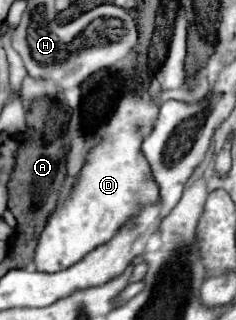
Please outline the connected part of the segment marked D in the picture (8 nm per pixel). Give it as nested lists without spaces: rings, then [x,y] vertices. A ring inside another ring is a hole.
[[[125,93],[113,111],[113,139],[103,139],[89,157],[73,191],[49,217],[35,251],[35,267],[43,273],[57,273],[81,261],[89,251],[107,243],[117,229],[129,221],[141,203],[157,201],[157,187],[149,179],[149,165],[141,155],[141,141],[149,135],[159,107],[135,93]]]

